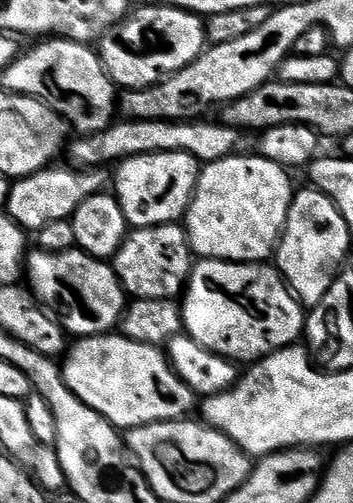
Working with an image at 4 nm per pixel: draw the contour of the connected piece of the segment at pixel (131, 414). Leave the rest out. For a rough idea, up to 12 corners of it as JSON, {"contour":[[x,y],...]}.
{"contour":[[122,334],[68,347],[63,377],[120,430],[181,420],[195,389]]}

